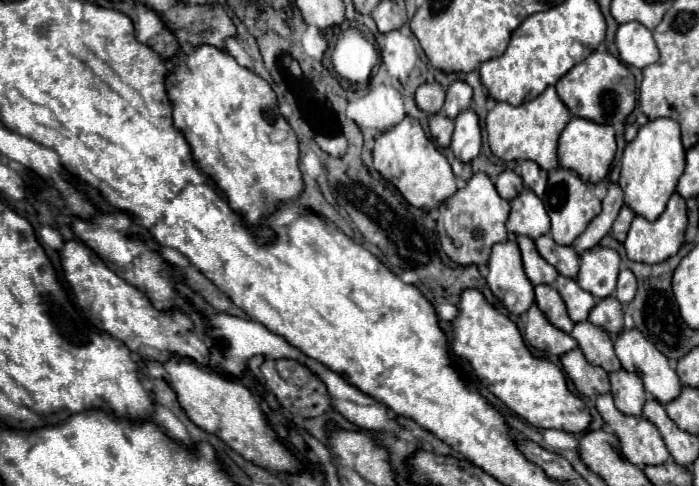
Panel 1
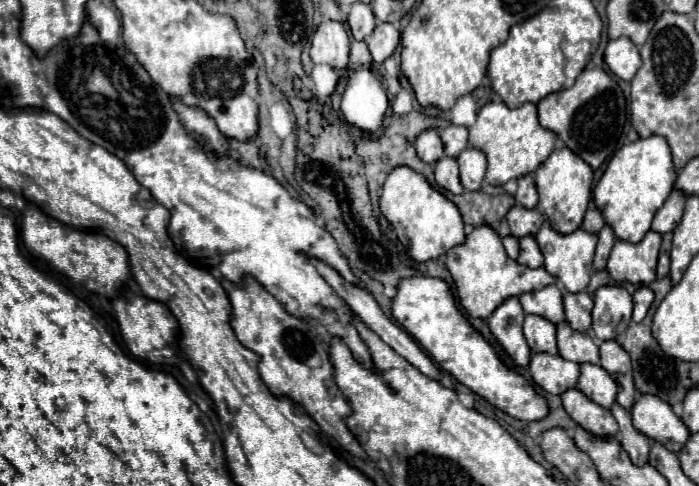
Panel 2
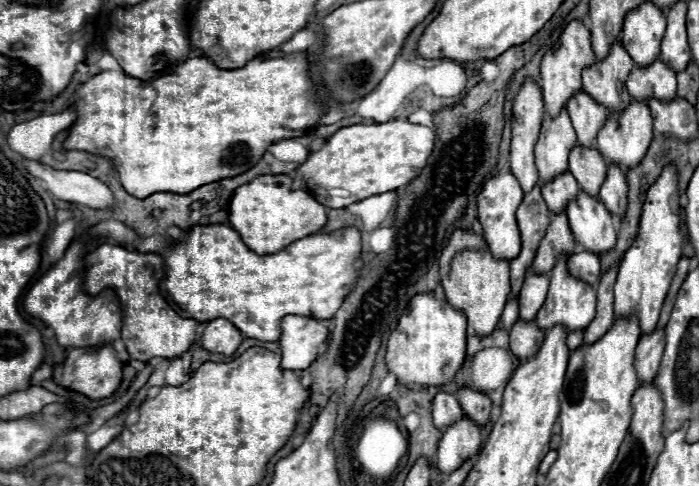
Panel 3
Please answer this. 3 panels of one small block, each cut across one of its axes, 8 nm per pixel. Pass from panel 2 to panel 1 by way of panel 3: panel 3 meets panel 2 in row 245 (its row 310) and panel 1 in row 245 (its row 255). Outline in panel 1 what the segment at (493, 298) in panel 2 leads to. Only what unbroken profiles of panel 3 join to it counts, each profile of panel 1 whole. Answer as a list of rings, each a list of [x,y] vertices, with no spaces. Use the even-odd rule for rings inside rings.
[[[476,172],[464,188],[458,188],[448,200],[440,204],[438,216],[438,234],[442,250],[450,256],[450,260],[468,266],[468,264],[486,264],[490,256],[490,248],[496,242],[504,242],[508,238],[506,218],[508,218],[510,202],[502,198],[490,176],[484,172]]]

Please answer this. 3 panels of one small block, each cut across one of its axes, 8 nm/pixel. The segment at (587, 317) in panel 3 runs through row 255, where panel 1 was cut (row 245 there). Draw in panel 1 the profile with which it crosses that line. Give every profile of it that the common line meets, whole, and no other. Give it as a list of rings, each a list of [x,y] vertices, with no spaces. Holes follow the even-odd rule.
[[[558,168],[550,174],[546,196],[544,196],[544,206],[552,222],[550,234],[562,246],[570,246],[586,230],[590,220],[600,212],[600,200],[594,196],[594,184],[580,180],[576,172],[566,170],[566,168]]]

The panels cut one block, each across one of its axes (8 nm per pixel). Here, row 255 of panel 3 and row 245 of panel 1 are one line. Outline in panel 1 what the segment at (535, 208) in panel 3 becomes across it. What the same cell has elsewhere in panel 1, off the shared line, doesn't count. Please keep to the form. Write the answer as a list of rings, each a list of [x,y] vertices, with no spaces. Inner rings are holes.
[[[518,236],[518,246],[522,252],[522,262],[524,262],[524,272],[530,278],[530,282],[536,284],[552,284],[558,276],[556,268],[548,264],[536,250],[534,240],[528,236]]]

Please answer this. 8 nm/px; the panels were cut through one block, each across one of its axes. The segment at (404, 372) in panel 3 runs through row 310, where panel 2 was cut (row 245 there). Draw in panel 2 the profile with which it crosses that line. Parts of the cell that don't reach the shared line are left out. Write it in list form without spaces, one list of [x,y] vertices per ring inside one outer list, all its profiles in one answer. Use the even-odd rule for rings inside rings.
[[[398,166],[388,174],[380,196],[380,212],[398,232],[400,240],[404,240],[406,236],[408,254],[416,262],[438,260],[450,248],[460,246],[466,238],[464,222],[460,220],[460,212],[456,212],[456,206],[438,190],[434,190],[422,174],[414,172],[408,166]]]

